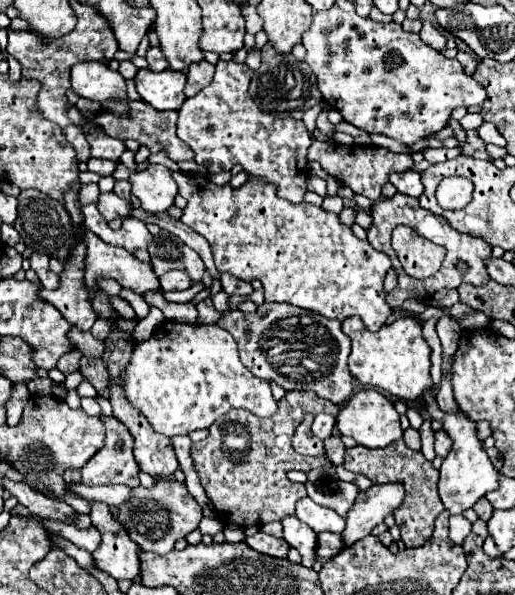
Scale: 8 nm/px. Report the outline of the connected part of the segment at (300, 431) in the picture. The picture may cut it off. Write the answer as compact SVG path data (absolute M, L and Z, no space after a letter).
M306 415L304 421L298 425L294 437L292 437L292 447L296 453L300 455L312 455L312 457L324 457L326 455L326 449L324 449L324 443L322 439L316 439L310 431L310 425L312 425L312 415Z

